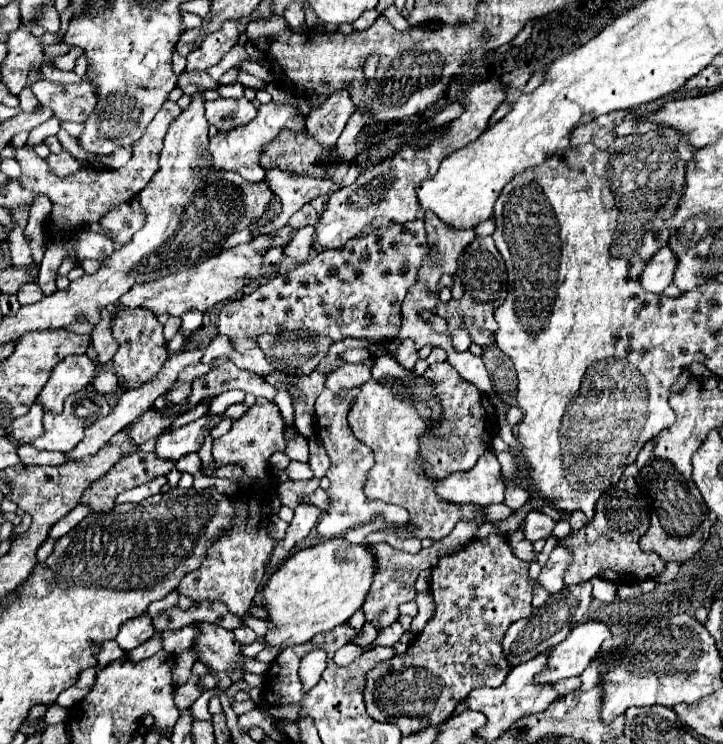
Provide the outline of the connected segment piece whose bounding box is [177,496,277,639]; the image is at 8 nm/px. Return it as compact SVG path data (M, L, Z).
M239 498L241 504L237 504L237 518L235 518L235 528L233 532L229 532L229 536L225 536L223 540L217 540L209 552L207 558L203 560L203 564L199 566L199 570L189 572L177 592L187 596L193 601L200 600L217 600L223 602L233 614L241 616L244 624L249 626L259 639L263 638L267 632L277 630L277 626L262 618L248 616L248 611L253 604L253 598L263 582L263 574L265 574L265 566L267 560L275 548L273 540L269 540L269 534L265 532L265 524L269 522L271 510L269 510L269 502L265 502L265 498L257 500L257 498Z

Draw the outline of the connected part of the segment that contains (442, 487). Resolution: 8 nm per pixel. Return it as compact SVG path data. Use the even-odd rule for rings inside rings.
M487 452L469 472L457 472L437 482L441 500L455 504L491 506L505 500L505 484L495 452Z

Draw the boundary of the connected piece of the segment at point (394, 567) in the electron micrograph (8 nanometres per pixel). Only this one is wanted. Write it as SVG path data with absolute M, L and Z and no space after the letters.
M461 522L461 524L457 524L457 528L449 536L433 542L431 548L421 550L419 554L407 554L407 552L395 550L395 548L391 548L385 542L373 544L371 548L373 548L373 552L377 552L377 576L373 580L373 588L369 590L369 598L365 600L365 606L363 606L365 618L373 626L379 626L379 628L385 628L385 626L393 624L399 618L399 610L397 610L399 604L409 602L409 600L415 598L415 580L417 580L419 572L433 568L443 552L449 554L449 552L459 552L461 548L465 548L475 538L477 528L479 528L477 524Z

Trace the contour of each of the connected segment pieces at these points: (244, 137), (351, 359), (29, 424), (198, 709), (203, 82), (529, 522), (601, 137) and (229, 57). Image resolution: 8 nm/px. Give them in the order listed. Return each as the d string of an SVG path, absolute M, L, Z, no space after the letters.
M277 102L263 104L263 106L259 106L259 112L257 112L255 120L251 120L249 124L237 126L237 128L227 130L227 132L217 132L217 136L213 136L209 140L207 150L213 156L211 166L221 168L221 170L233 170L233 172L241 174L249 182L261 182L261 180L265 180L265 170L259 164L259 158L261 158L265 146L269 146L283 130L293 130L295 140L299 144L303 144L307 140L307 136L309 136L305 122L307 122L307 116L301 114L291 104L277 104Z
M355 348L355 350L346 350L341 354L341 358L347 362L347 364L361 364L365 360L371 360L371 352L367 348Z
M35 402L29 414L23 416L21 420L15 420L7 432L11 432L11 436L17 438L19 444L33 442L43 434L43 414L45 414L45 408L41 406L41 402Z
M212 688L202 693L202 695L190 707L195 721L211 721L212 715L208 712L209 701L213 696L219 696L220 694L221 690L218 688Z
M195 70L195 72L181 72L179 74L179 80L177 80L177 88L181 88L183 90L183 94L193 94L197 88L207 88L207 90L211 90L211 88L217 88L219 86L219 82L215 82L215 80L211 80L205 72L199 72L199 70Z
M533 510L525 516L525 538L529 538L531 542L549 538L553 534L553 528L555 528L553 518L539 510Z
M613 110L605 116L597 116L597 120L591 120L581 128L575 128L571 136L571 146L575 148L579 144L591 142L597 148L609 148L609 144L615 140L615 126L621 124L627 114L629 110Z
M235 44L231 50L223 56L217 65L212 66L207 70L207 73L216 81L219 81L221 76L230 68L239 65L241 62L248 60L245 47L240 44Z

